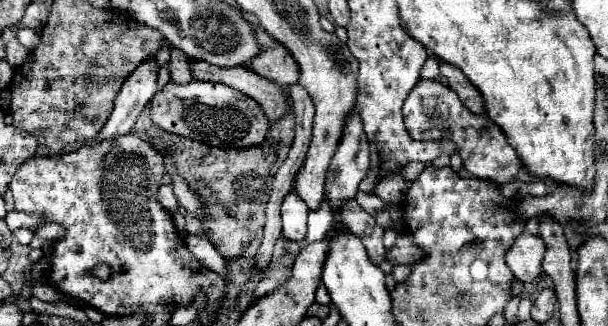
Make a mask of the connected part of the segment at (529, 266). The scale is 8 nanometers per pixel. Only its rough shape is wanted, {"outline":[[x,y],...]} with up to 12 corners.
{"outline":[[524,231],[506,251],[518,281],[540,275],[544,241]]}

